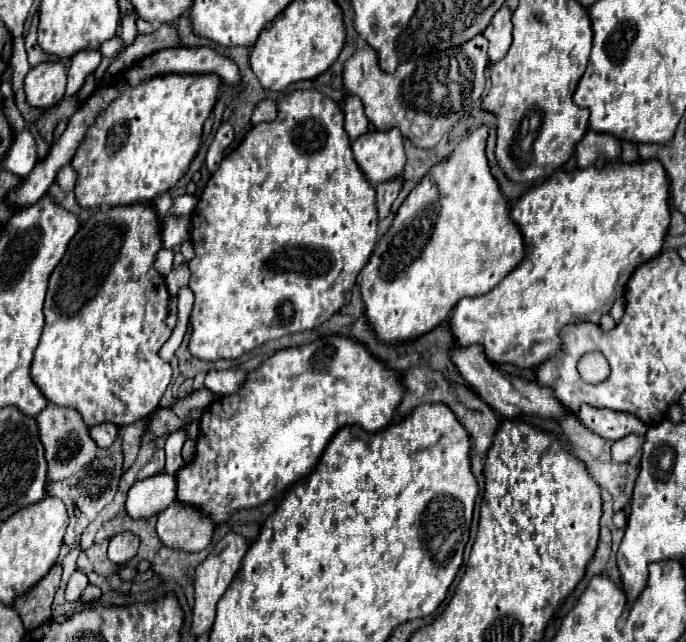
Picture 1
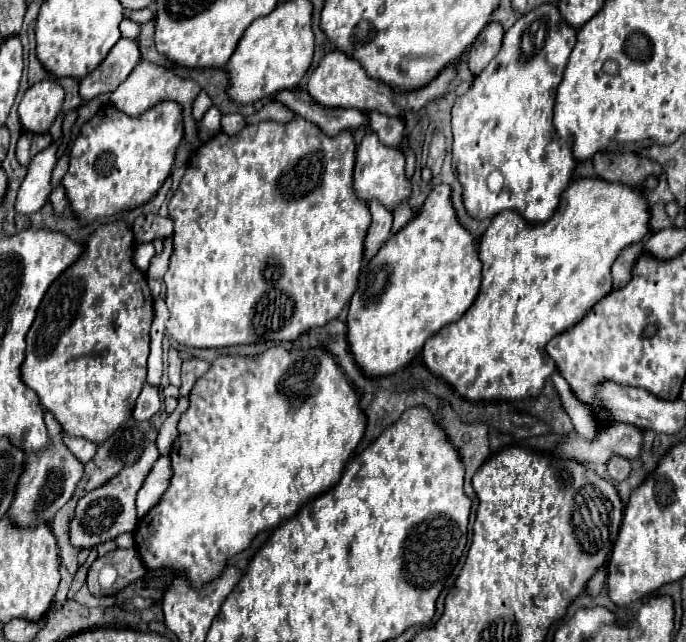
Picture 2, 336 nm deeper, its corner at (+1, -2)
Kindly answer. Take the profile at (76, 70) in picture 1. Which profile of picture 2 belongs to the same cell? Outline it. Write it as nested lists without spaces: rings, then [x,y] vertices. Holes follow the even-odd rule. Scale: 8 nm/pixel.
[[[121,38],[113,50],[109,52],[107,60],[87,78],[81,80],[79,92],[83,100],[93,100],[99,94],[111,94],[115,88],[131,74],[131,70],[139,64],[141,52],[137,40]]]

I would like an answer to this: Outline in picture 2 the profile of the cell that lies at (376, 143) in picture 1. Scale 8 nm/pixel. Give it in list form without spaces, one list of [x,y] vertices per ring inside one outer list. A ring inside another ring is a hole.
[[[367,132],[361,146],[357,148],[357,164],[353,170],[353,188],[355,194],[363,200],[377,200],[381,202],[387,210],[395,210],[401,202],[407,202],[413,194],[411,190],[411,180],[405,174],[405,156],[401,150],[385,146],[383,142],[379,142],[375,132]]]

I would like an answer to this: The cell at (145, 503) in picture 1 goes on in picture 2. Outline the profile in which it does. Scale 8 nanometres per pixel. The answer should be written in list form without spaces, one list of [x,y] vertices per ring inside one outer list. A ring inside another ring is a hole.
[[[159,456],[159,460],[155,462],[153,470],[145,478],[145,482],[143,482],[143,486],[137,494],[137,514],[139,514],[139,518],[143,514],[147,514],[147,510],[151,510],[155,506],[155,502],[163,496],[163,492],[169,486],[169,478],[171,478],[169,456]]]

